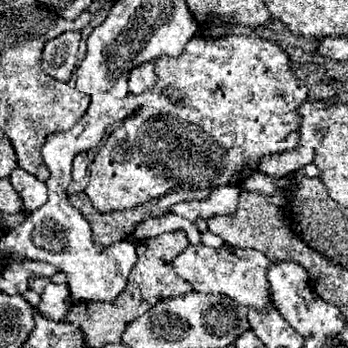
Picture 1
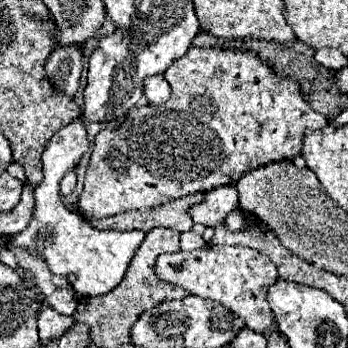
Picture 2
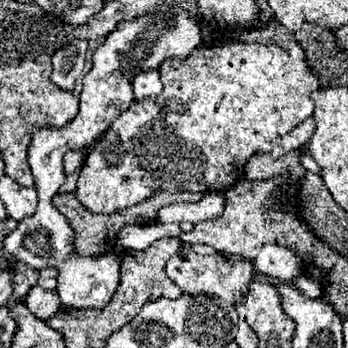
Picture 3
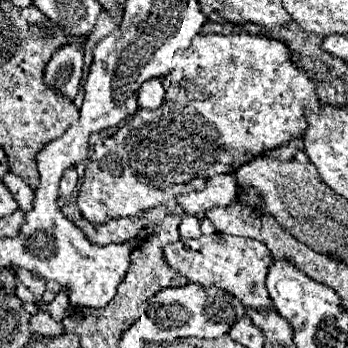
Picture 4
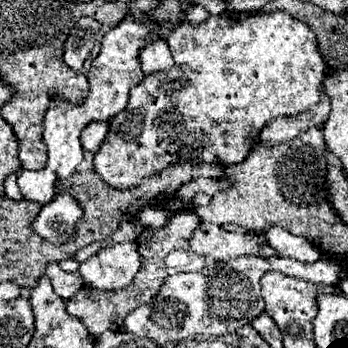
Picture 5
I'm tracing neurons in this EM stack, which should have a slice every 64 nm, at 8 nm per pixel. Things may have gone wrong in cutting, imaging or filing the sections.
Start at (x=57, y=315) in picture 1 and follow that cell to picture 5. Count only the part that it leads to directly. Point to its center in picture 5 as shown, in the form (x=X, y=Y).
(x=67, y=285)

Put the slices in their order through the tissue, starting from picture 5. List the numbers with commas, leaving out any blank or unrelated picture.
5, 3, 1, 4, 2

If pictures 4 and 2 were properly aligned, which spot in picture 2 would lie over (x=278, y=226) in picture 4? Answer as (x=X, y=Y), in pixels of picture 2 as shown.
(x=276, y=235)

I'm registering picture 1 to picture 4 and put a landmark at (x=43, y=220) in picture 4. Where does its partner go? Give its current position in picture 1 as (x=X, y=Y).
(x=53, y=213)

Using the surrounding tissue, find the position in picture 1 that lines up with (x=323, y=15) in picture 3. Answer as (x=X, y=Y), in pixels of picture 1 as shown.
(x=314, y=22)

